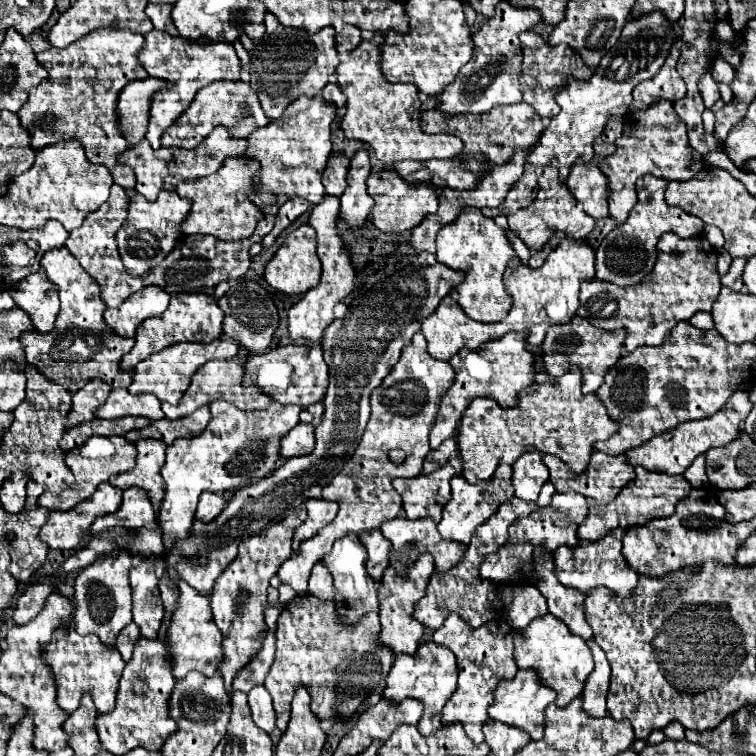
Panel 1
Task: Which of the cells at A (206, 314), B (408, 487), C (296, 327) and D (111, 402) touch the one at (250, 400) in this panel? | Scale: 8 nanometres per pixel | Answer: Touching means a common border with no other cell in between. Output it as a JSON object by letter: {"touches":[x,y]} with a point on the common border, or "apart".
{"A":"apart","B":"apart","C":"apart","D":{"touches":[161,410]}}

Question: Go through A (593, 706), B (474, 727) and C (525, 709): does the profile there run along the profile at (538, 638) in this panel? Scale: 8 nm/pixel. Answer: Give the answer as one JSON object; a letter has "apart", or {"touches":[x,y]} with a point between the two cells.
{"A":{"touches":[592,667]},"B":{"touches":[512,651]},"C":{"touches":[540,681]}}

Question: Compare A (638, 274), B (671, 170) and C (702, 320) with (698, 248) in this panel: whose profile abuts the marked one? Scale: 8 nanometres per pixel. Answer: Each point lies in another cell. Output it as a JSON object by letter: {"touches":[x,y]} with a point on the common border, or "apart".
{"A":{"touches":[654,263]},"B":"apart","C":{"touches":[698,311]}}

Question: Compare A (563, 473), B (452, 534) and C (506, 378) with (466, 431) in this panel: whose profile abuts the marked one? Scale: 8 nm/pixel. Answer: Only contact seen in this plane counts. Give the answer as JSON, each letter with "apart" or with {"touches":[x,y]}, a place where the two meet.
{"A":{"touches":[560,460]},"B":{"touches":[473,483]},"C":{"touches":[492,400]}}

